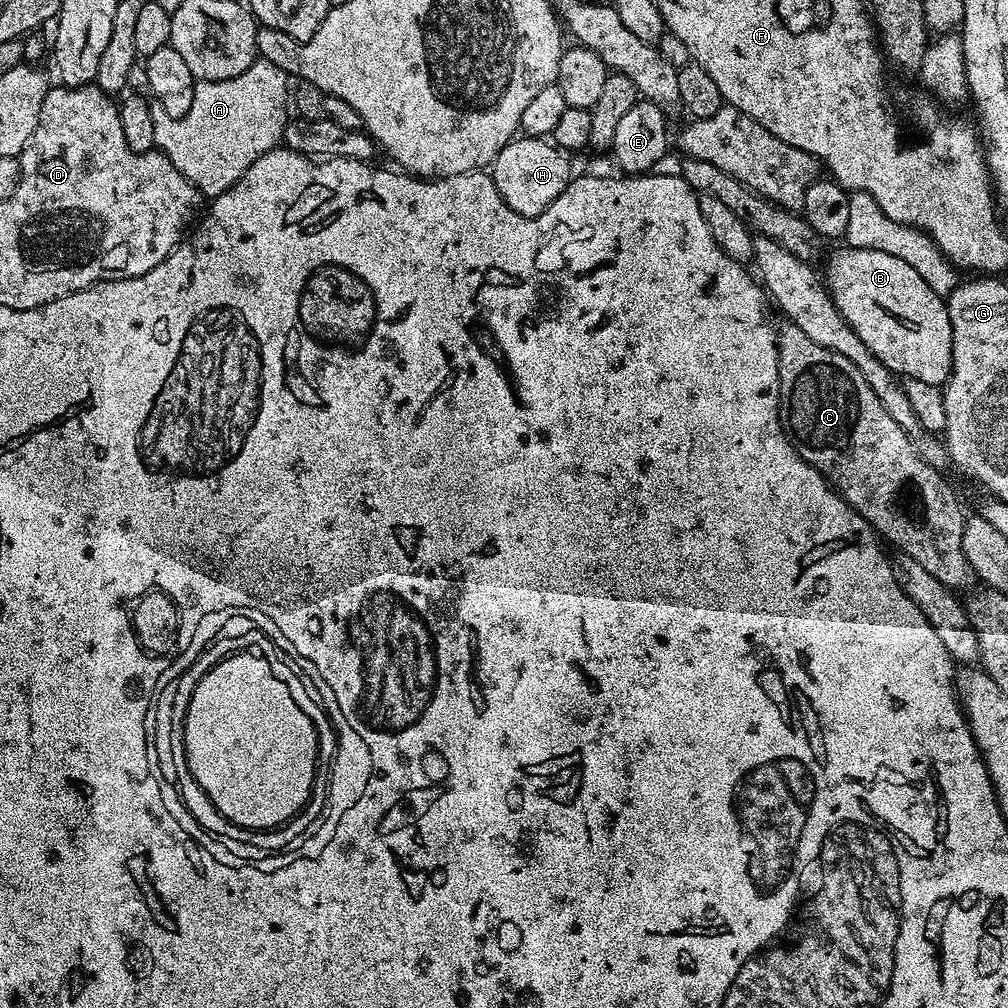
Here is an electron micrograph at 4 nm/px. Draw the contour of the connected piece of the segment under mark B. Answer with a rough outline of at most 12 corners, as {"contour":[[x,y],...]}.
{"contour":[[841,246],[822,284],[893,374],[952,373],[945,297],[902,258]]}

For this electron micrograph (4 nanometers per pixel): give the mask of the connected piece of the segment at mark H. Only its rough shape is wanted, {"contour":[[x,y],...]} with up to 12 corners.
{"contour":[[521,135],[490,175],[519,216],[537,216],[566,190],[569,157]]}

